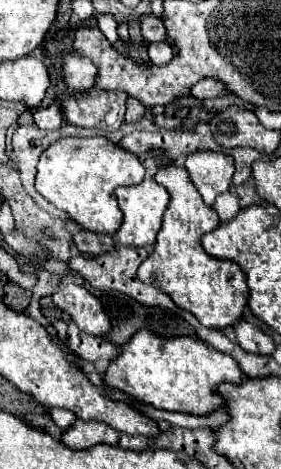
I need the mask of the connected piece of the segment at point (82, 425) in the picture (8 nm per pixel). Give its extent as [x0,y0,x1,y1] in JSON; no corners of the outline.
[62,419,118,451]

